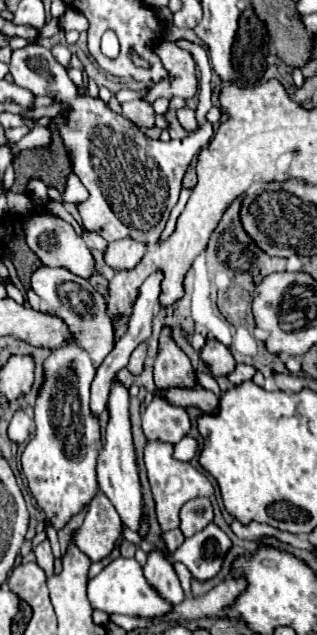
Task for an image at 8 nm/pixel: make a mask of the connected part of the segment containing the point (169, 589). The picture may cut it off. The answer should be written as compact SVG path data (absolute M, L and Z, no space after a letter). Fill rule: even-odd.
M154 548L154 550L148 552L148 562L144 566L144 576L160 592L160 596L164 600L170 600L172 604L180 604L184 600L180 580L174 572L172 562L166 560L162 548Z

